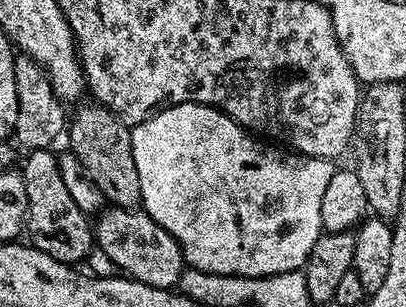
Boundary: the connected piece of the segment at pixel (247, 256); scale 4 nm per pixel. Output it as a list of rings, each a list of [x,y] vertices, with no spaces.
[[[180,104],[171,108],[161,108],[160,111],[153,112],[146,122],[132,128],[134,166],[138,166],[138,182],[142,186],[143,211],[179,242],[180,248],[184,251],[184,262],[187,267],[223,276],[277,276],[283,272],[303,269],[308,263],[310,250],[314,250],[314,242],[318,242],[318,238],[322,235],[320,227],[322,194],[326,194],[326,186],[330,183],[330,178],[338,171],[337,165],[332,165],[335,163],[331,159],[322,156],[301,156],[295,150],[285,150],[283,147],[273,146],[271,143],[263,144],[263,142],[268,143],[257,138],[249,129],[243,128],[231,116],[210,104]]]

